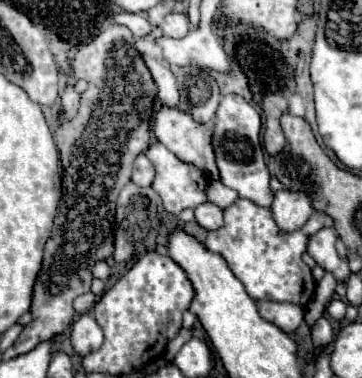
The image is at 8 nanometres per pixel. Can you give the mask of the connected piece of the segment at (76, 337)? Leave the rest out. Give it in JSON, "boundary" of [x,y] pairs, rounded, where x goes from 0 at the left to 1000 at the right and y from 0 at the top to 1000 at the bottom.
{"boundary":[[[254,828],[221,833],[221,844],[199,860],[193,902],[199,902],[204,929],[210,929],[221,944],[265,929],[265,923],[282,913],[287,886],[282,886],[282,870],[271,865],[271,854],[265,854],[265,844],[260,844]]]}

